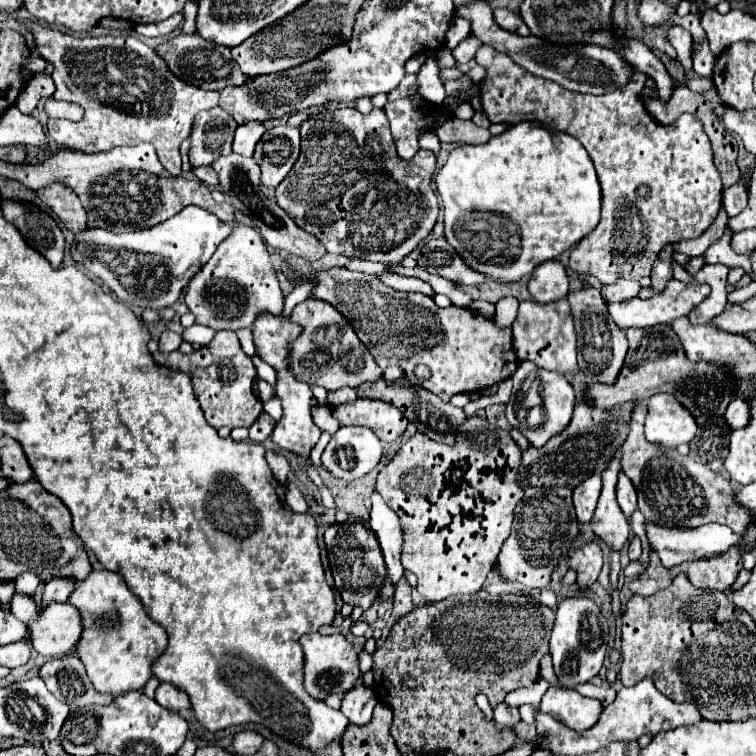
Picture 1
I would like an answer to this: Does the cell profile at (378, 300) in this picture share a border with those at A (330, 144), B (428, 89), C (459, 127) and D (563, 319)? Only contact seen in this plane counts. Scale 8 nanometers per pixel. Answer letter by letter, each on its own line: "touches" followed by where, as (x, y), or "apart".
A: touches (459, 305)
B: apart
C: apart
D: touches (513, 345)

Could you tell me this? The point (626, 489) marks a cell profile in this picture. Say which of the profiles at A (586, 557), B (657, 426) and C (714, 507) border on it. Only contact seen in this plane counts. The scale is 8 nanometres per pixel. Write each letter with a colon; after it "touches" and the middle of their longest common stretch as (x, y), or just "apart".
A: apart
B: apart
C: touches (633, 485)

